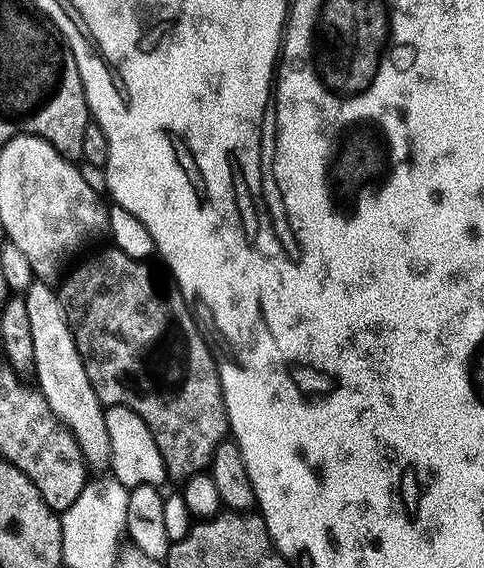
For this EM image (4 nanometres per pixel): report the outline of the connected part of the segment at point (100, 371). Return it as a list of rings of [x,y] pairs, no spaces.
[[[115,247],[74,265],[67,270],[68,278],[66,273],[59,282],[58,292],[76,350],[100,404],[130,407],[150,427],[150,435],[154,435],[154,443],[162,451],[164,472],[171,480],[173,477],[176,483],[182,483],[195,473],[205,472],[214,451],[229,436],[228,412],[217,358],[176,282],[168,275],[159,277],[147,260],[130,258]]]

